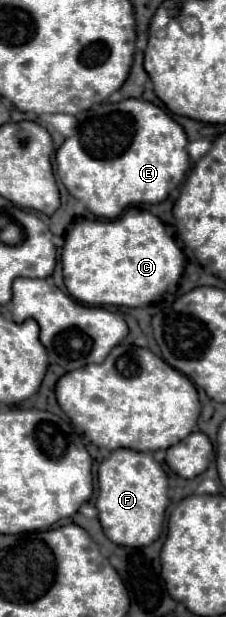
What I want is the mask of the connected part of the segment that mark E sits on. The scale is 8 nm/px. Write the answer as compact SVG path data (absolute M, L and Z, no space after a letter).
M123 99L119 103L99 103L81 115L75 135L65 139L57 149L57 173L67 191L81 201L93 215L115 219L121 211L135 203L161 203L167 199L185 177L189 169L189 155L185 151L187 135L183 127L173 121L163 109L141 99Z

